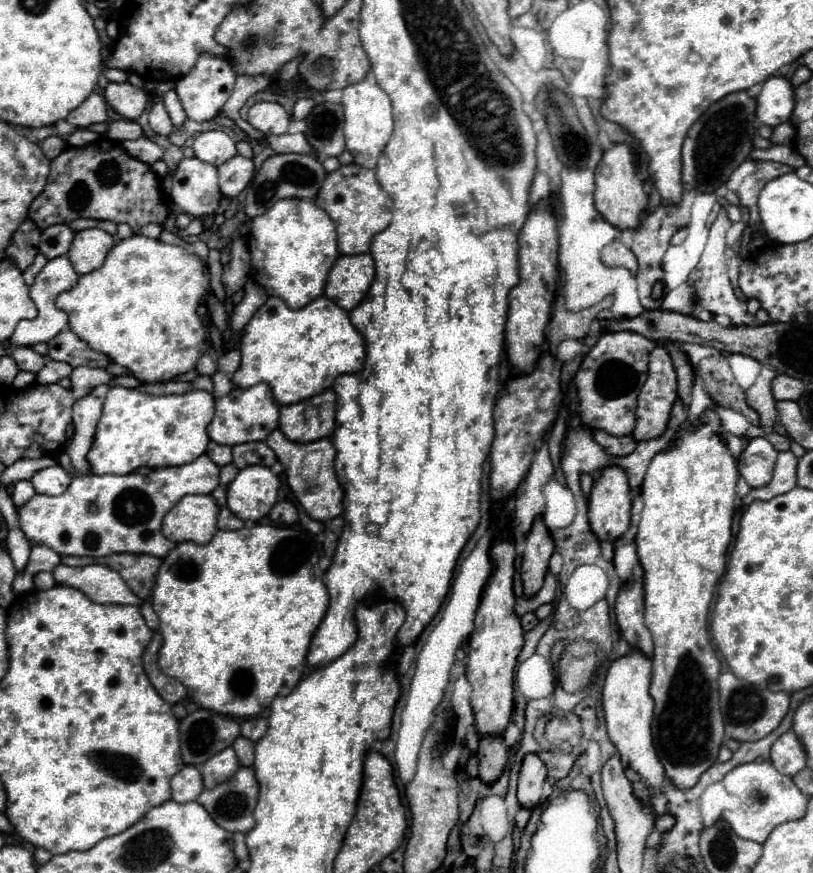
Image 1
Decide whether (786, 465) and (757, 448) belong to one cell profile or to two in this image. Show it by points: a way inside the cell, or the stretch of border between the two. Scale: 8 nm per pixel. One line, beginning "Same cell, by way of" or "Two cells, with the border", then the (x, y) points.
Two cells, with the border (752, 488), (765, 487), (766, 485), (768, 485), (768, 483), (770, 483), (773, 477), (774, 467), (776, 466), (776, 461), (779, 453)

